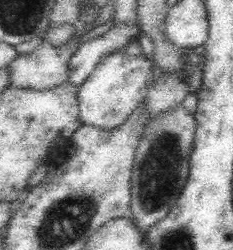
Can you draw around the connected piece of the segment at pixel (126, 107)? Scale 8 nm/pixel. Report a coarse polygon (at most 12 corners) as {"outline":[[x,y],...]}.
{"outline":[[131,44],[79,86],[82,124],[120,128],[145,99],[154,62]]}

